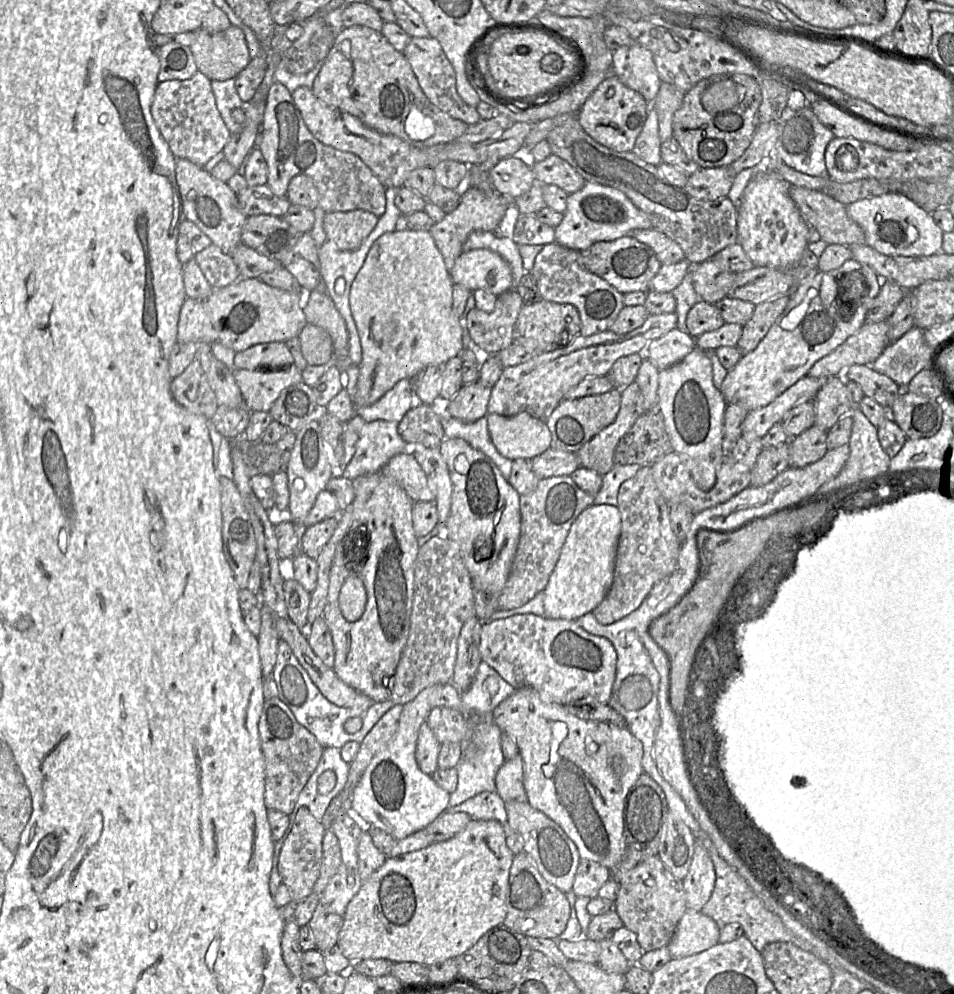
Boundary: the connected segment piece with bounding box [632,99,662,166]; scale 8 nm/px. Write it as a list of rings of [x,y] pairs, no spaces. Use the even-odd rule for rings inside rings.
[[[656,100],[647,102],[647,118],[643,129],[636,139],[633,152],[645,162],[658,166],[662,160],[660,155],[661,141],[659,137]]]

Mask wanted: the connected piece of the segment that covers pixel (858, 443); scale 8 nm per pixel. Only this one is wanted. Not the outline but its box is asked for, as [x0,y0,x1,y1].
[815,406,891,493]

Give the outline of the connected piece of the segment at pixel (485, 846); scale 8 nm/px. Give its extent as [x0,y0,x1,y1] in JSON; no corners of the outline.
[337,819,514,966]

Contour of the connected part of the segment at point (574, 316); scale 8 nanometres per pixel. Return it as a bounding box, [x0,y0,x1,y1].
[513,299,581,354]

